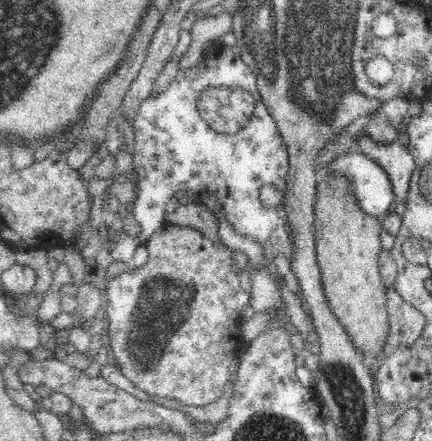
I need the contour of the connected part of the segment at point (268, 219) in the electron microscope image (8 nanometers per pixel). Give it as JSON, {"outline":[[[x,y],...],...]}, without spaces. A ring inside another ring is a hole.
{"outline":[[[218,44],[201,55],[200,62],[195,67],[184,71],[178,71],[176,78],[169,84],[166,91],[155,97],[148,97],[140,106],[140,111],[133,123],[135,132],[133,163],[134,171],[138,174],[138,194],[134,202],[133,214],[141,227],[139,241],[142,245],[156,230],[163,227],[165,221],[166,204],[170,198],[174,198],[180,190],[190,191],[201,199],[207,208],[225,218],[234,230],[257,240],[262,245],[264,257],[273,262],[275,257],[282,255],[288,263],[293,260],[295,254],[294,243],[290,241],[290,225],[286,218],[286,182],[288,182],[288,146],[285,145],[278,123],[272,117],[265,106],[263,98],[258,94],[257,78],[251,68],[242,60],[241,50],[237,45],[232,47]],[[210,87],[242,88],[253,94],[257,106],[252,119],[242,130],[236,134],[222,135],[211,128],[203,119],[199,118],[196,111],[199,94]],[[264,186],[275,186],[281,190],[284,200],[278,208],[266,210],[266,206],[260,200],[260,190]]]}

